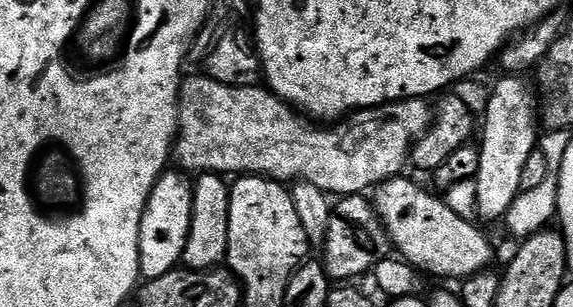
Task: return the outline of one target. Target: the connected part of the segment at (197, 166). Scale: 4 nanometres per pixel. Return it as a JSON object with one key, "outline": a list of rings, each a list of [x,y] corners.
{"outline":[[[199,73],[199,75],[189,75],[190,74],[182,80],[179,89],[179,130],[175,136],[173,144],[174,162],[179,162],[180,165],[178,164],[178,166],[182,168],[184,172],[195,171],[194,173],[214,173],[224,177],[262,175],[276,181],[288,181],[287,179],[291,179],[290,181],[302,181],[309,185],[317,185],[317,189],[326,191],[335,197],[361,195],[370,192],[372,189],[378,187],[379,184],[384,183],[387,179],[396,178],[396,176],[402,172],[399,170],[401,170],[403,166],[405,168],[408,166],[412,147],[414,147],[416,141],[431,128],[431,121],[433,118],[432,104],[428,102],[426,98],[398,99],[396,103],[384,103],[382,107],[365,107],[362,111],[348,114],[346,118],[336,122],[334,125],[316,125],[314,122],[304,118],[296,108],[292,107],[291,104],[287,103],[284,99],[279,98],[274,91],[268,89],[266,86],[234,87],[233,85],[221,85],[221,81],[213,81],[212,79],[207,78],[206,74],[203,73]]]}

